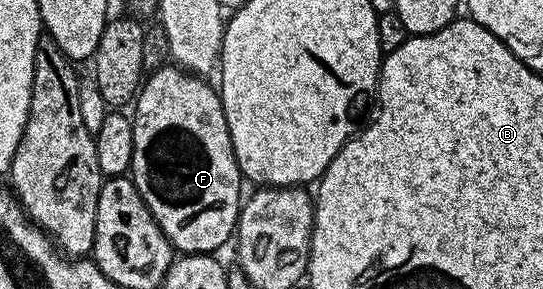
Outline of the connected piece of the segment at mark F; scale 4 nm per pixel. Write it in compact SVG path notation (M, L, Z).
M167 64L143 81L132 106L134 147L129 177L171 247L183 255L213 255L218 252L214 250L220 249L229 238L231 241L236 234L238 211L244 201L244 179L232 148L222 96L206 82L209 81L193 72Z

